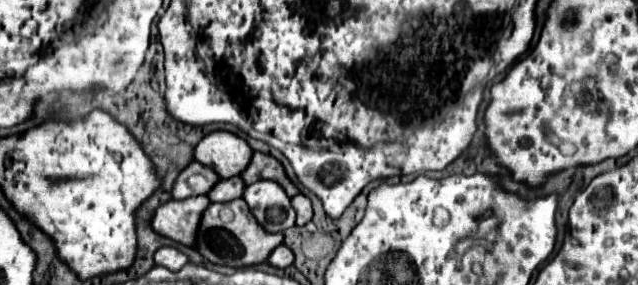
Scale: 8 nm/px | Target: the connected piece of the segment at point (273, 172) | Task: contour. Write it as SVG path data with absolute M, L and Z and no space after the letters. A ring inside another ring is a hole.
M259 151L253 153L251 163L249 163L247 169L241 173L241 179L243 179L245 185L255 183L255 181L259 181L259 179L271 179L271 181L279 183L289 197L293 197L293 195L299 193L297 187L295 187L295 185L289 181L289 177L285 175L283 165L281 165L275 157L265 155L265 153L259 153Z

